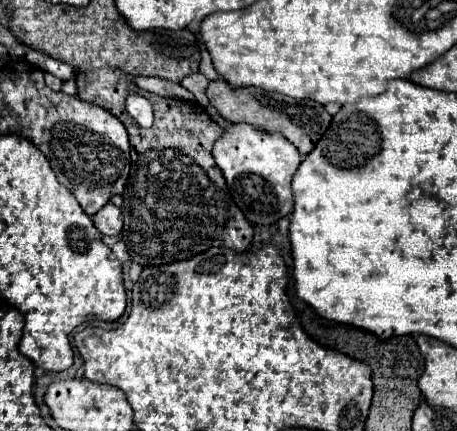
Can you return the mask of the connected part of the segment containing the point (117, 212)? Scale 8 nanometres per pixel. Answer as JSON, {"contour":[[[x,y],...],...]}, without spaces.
{"contour":[[[105,204],[99,214],[95,214],[95,226],[101,234],[119,236],[123,228],[123,212],[115,204]]]}

